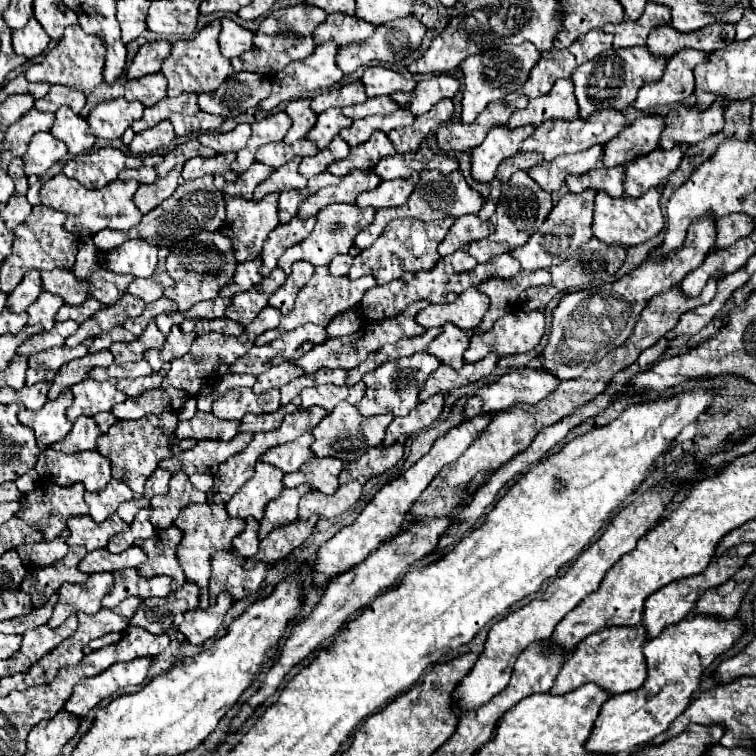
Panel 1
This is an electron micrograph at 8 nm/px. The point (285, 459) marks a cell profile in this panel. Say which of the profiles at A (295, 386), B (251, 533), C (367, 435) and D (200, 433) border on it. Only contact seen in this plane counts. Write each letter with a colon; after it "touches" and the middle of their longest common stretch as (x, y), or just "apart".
A: apart
B: apart
C: touches (310, 444)
D: apart

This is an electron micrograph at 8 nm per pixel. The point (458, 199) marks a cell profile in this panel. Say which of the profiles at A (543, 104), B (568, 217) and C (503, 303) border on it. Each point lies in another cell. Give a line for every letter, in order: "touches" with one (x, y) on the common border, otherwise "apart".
A: apart
B: apart
C: apart

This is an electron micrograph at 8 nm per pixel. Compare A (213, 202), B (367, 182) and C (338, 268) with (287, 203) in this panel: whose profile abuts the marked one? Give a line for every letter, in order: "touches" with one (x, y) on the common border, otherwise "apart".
A: apart
B: touches (299, 206)
C: apart

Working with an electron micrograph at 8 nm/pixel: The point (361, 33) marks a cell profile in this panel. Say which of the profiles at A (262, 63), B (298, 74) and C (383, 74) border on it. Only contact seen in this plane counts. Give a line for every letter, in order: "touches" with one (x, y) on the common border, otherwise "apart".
A: touches (315, 30)
B: touches (328, 42)
C: apart

